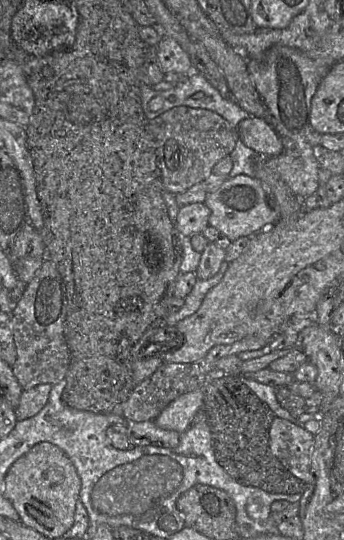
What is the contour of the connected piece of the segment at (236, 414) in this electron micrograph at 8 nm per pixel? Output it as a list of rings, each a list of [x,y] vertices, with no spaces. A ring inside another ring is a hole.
[[[211,375],[203,387],[206,421],[218,463],[233,478],[251,488],[269,494],[297,495],[305,492],[304,484],[293,477],[274,453],[269,430],[276,415],[244,383],[243,376]]]

